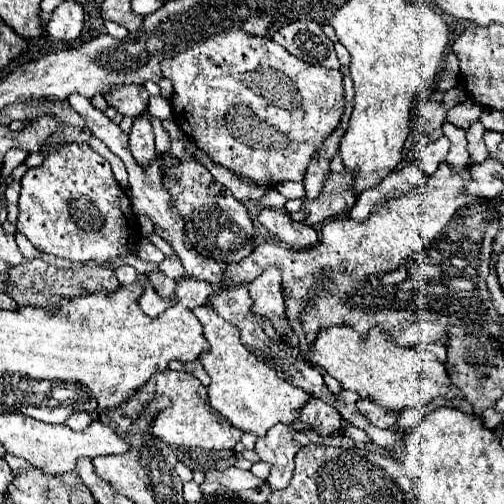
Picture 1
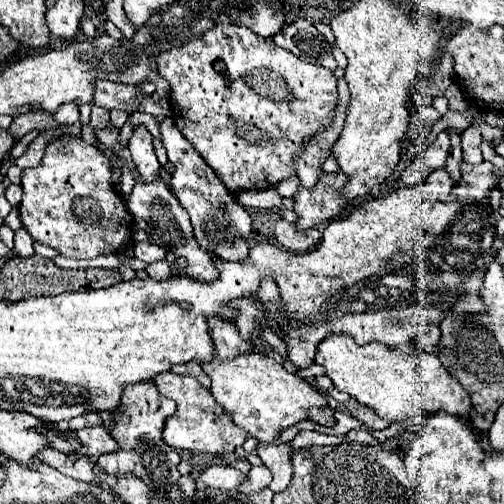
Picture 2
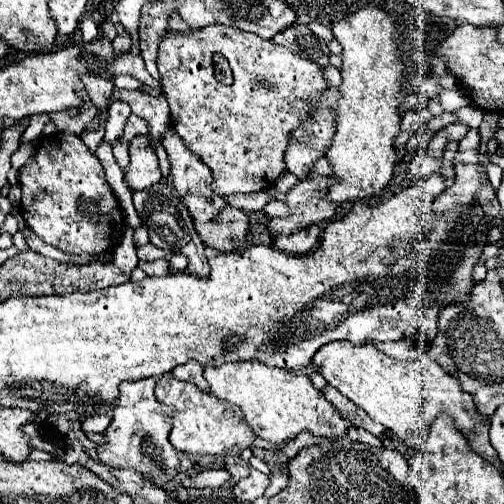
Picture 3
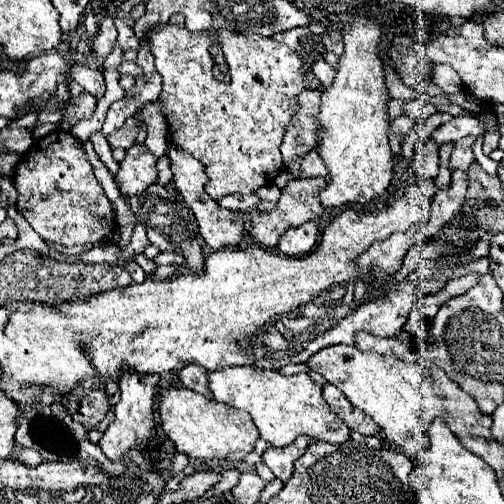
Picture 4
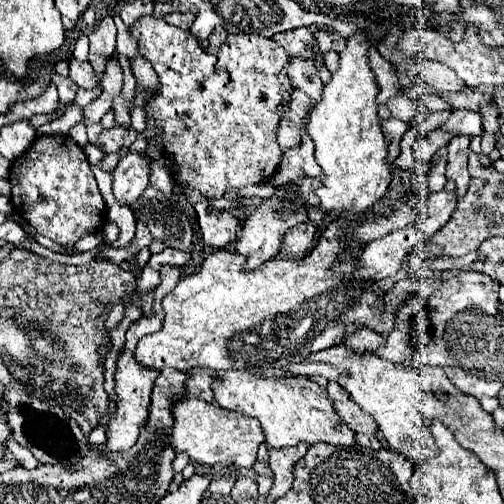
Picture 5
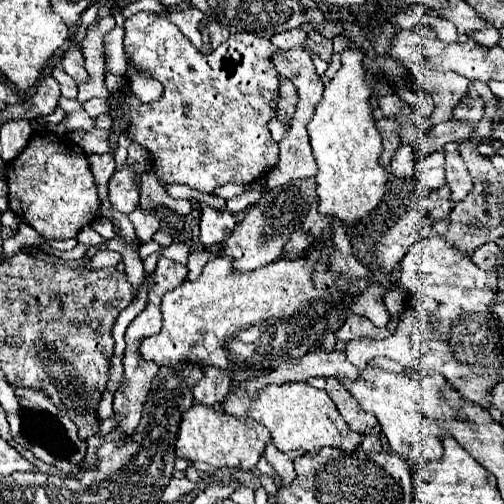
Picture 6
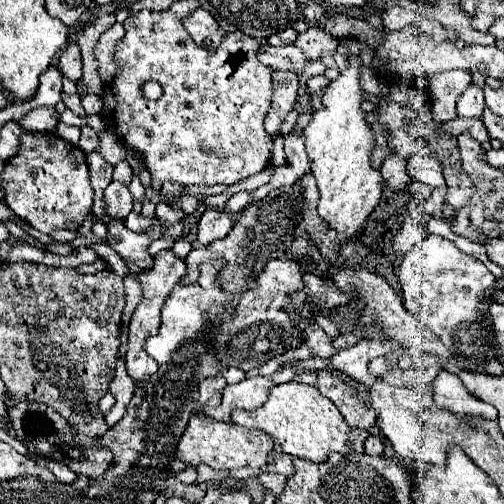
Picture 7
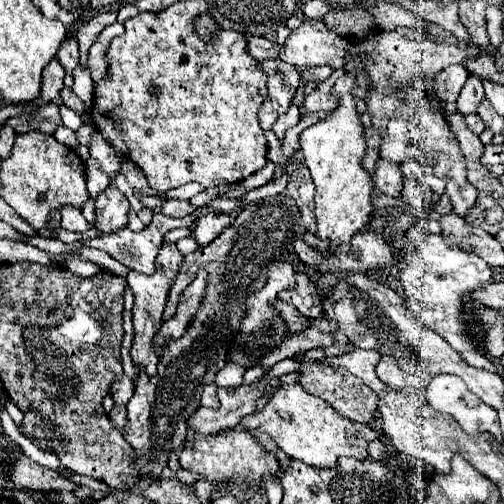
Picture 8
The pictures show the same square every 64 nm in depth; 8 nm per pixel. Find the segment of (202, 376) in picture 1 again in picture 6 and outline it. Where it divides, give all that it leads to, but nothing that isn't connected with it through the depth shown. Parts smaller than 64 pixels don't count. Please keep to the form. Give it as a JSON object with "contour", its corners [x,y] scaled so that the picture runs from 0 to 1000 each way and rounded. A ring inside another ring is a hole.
{"contour":[[[417,730],[385,770],[385,794],[401,802],[437,802],[456,770],[456,738]]]}

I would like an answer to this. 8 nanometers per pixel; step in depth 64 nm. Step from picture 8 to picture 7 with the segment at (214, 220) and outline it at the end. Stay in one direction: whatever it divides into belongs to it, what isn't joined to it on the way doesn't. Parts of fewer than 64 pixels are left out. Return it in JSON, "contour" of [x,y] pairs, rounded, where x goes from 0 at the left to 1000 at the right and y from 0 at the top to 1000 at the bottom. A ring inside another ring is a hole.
{"contour":[[[409,417],[393,440],[393,480],[405,488],[448,468],[460,456],[460,433],[440,417]]]}

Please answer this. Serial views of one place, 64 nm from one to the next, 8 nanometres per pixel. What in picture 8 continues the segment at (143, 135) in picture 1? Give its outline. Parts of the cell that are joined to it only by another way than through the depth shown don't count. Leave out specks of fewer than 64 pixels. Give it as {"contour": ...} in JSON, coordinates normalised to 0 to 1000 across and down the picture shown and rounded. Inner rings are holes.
{"contour":[[[210,373],[190,393],[190,437],[187,452],[198,464],[218,464],[254,444],[258,405],[234,373]]]}

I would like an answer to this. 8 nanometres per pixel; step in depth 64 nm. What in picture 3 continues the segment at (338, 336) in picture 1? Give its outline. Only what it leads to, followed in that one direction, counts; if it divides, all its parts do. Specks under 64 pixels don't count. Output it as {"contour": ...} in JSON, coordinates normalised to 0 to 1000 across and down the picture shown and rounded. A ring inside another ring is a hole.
{"contour":[[[679,675],[639,687],[623,702],[619,722],[635,734],[655,766],[671,770],[710,810],[726,813],[742,837],[754,837],[778,861],[778,869],[802,877],[806,885],[833,889],[849,869],[849,841],[857,841],[869,821],[885,817],[901,829],[901,845],[921,861],[937,893],[960,913],[988,921],[984,897],[968,873],[972,841],[956,837],[940,794],[933,806],[933,782],[917,774],[913,758],[901,746],[885,742],[873,722],[849,706],[833,706],[817,718],[798,718],[758,702],[742,687],[726,683],[726,690],[702,690],[694,679]]]}

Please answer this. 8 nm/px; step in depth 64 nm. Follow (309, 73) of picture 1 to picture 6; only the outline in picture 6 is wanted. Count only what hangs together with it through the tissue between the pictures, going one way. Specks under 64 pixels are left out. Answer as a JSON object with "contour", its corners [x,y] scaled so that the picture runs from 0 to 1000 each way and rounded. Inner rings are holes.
{"contour":[[[270,24],[266,32],[250,36],[250,71],[246,71],[246,103],[250,103],[250,119],[258,119],[266,127],[266,135],[274,143],[290,143],[298,147],[302,155],[310,155],[321,171],[325,171],[325,183],[321,190],[310,198],[310,202],[298,202],[298,206],[278,206],[274,194],[262,194],[258,190],[258,250],[254,250],[254,266],[258,274],[278,286],[282,294],[290,294],[302,310],[302,329],[306,329],[306,345],[313,349],[317,365],[369,365],[385,377],[397,377],[397,381],[409,381],[409,385],[421,385],[425,373],[433,369],[444,369],[444,365],[492,365],[508,353],[520,353],[528,349],[552,321],[552,286],[540,278],[536,270],[536,258],[532,258],[532,242],[536,234],[548,226],[548,198],[552,198],[552,143],[544,139],[544,131],[536,127],[536,111],[552,103],[552,95],[528,79],[528,75],[516,75],[508,67],[460,67],[444,87],[437,87],[421,107],[401,107],[357,60],[349,48],[341,48],[329,28],[306,28],[306,24]]]}

